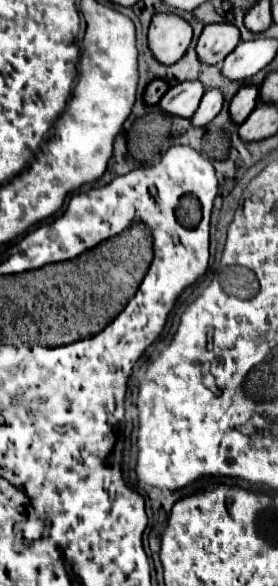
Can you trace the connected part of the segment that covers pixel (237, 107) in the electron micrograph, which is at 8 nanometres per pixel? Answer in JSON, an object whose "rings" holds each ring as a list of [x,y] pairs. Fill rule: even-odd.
{"rings":[[[243,87],[243,89],[239,89],[237,95],[233,97],[231,105],[229,105],[231,121],[237,123],[237,125],[241,125],[249,117],[249,113],[255,109],[257,97],[259,97],[257,87]]]}

